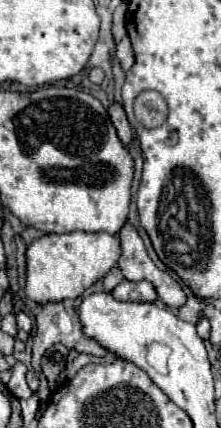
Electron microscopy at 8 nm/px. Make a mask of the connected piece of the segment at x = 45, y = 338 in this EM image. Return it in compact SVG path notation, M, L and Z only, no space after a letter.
M52 302L52 304L44 304L42 310L36 316L36 336L34 336L34 346L32 346L32 366L34 366L37 376L39 378L39 388L37 390L38 396L42 402L46 402L50 398L50 391L48 382L42 368L40 366L40 358L42 354L52 346L52 344L64 344L70 350L78 350L78 352L86 352L86 354L94 354L94 356L102 356L106 358L110 352L102 350L102 346L98 346L98 342L94 342L94 338L86 338L82 334L82 322L78 322L78 314L72 306L62 304L62 302Z

